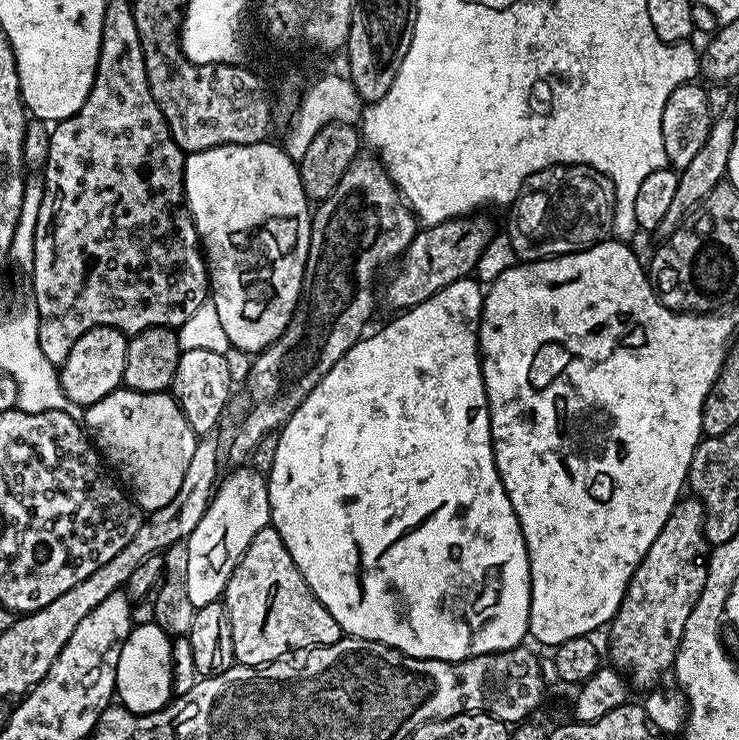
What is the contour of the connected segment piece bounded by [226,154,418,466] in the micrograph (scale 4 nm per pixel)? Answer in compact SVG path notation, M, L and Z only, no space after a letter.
M372 154L357 156L355 162L348 167L348 172L342 174L342 182L338 182L334 194L319 201L317 208L320 209L312 212L312 237L298 311L290 318L280 337L252 360L252 368L242 388L248 409L233 426L228 444L226 440L226 460L232 466L243 465L251 457L254 446L258 446L258 442L262 442L266 434L283 428L294 410L302 406L306 394L310 394L310 390L318 386L330 366L334 366L334 362L338 362L338 358L342 358L342 354L346 354L346 350L354 347L356 341L365 335L364 327L372 316L376 300L378 304L376 271L386 267L391 260L399 261L418 231L418 221L411 208L397 192L384 165Z

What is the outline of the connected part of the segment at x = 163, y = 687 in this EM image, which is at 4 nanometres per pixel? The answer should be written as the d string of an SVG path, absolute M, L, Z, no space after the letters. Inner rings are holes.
M153 622L137 624L132 633L124 639L118 654L118 674L116 675L116 696L119 703L135 716L154 714L168 705L172 694L172 641Z

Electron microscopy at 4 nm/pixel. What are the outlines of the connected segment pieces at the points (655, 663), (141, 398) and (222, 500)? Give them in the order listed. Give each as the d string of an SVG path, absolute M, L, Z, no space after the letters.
M682 498L670 510L666 526L662 526L654 546L646 550L646 558L634 570L622 606L618 606L618 614L607 629L607 659L612 659L611 667L623 672L633 689L648 690L659 685L664 671L675 665L682 630L686 630L690 610L694 610L702 586L706 586L709 551L704 538L704 508L695 498Z
M121 386L106 394L106 398L87 405L82 424L101 457L109 465L116 464L118 476L120 471L119 479L128 480L131 499L145 513L166 506L166 502L170 502L170 498L178 494L178 489L182 487L182 477L186 475L186 466L190 466L190 457L194 455L198 437L190 422L186 422L176 400L168 392L135 392L133 388Z
M240 466L217 483L202 522L194 526L186 541L186 595L193 606L197 609L210 606L210 602L223 597L234 566L246 554L246 546L250 546L258 530L269 527L271 519L265 473L251 466Z

